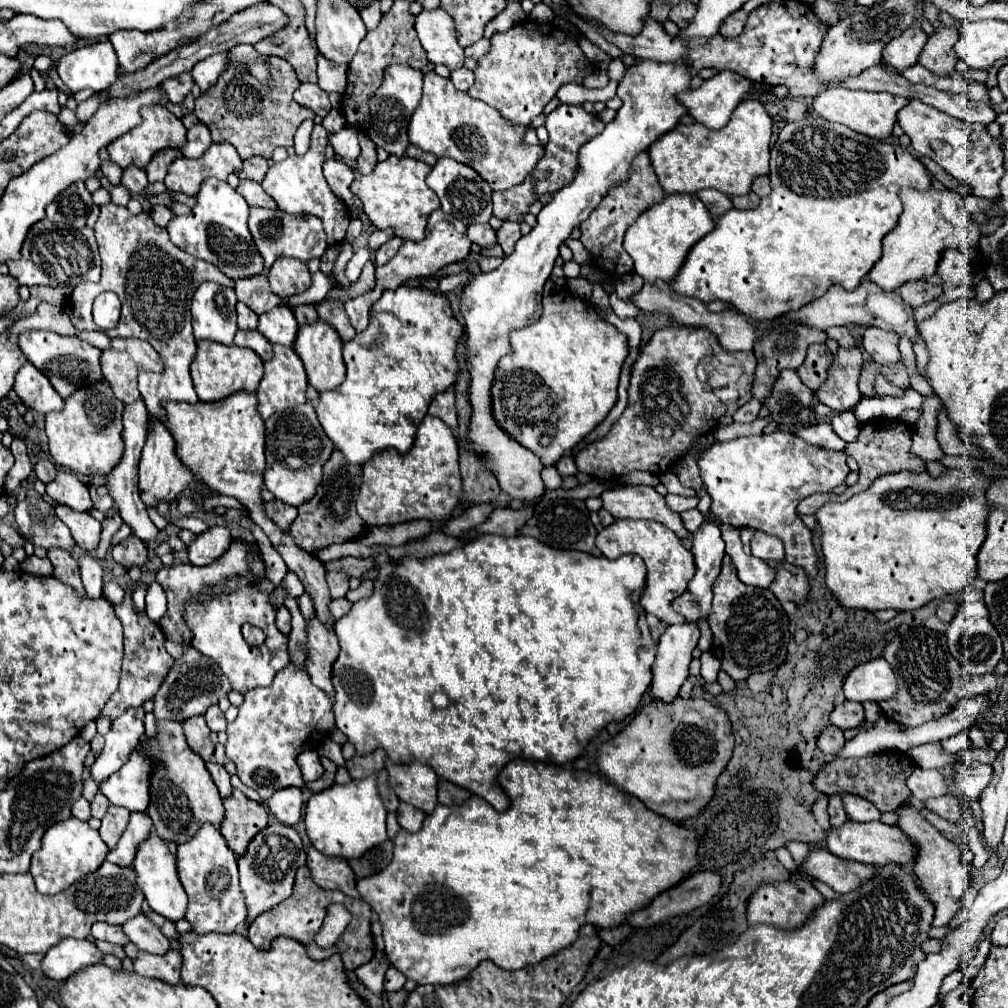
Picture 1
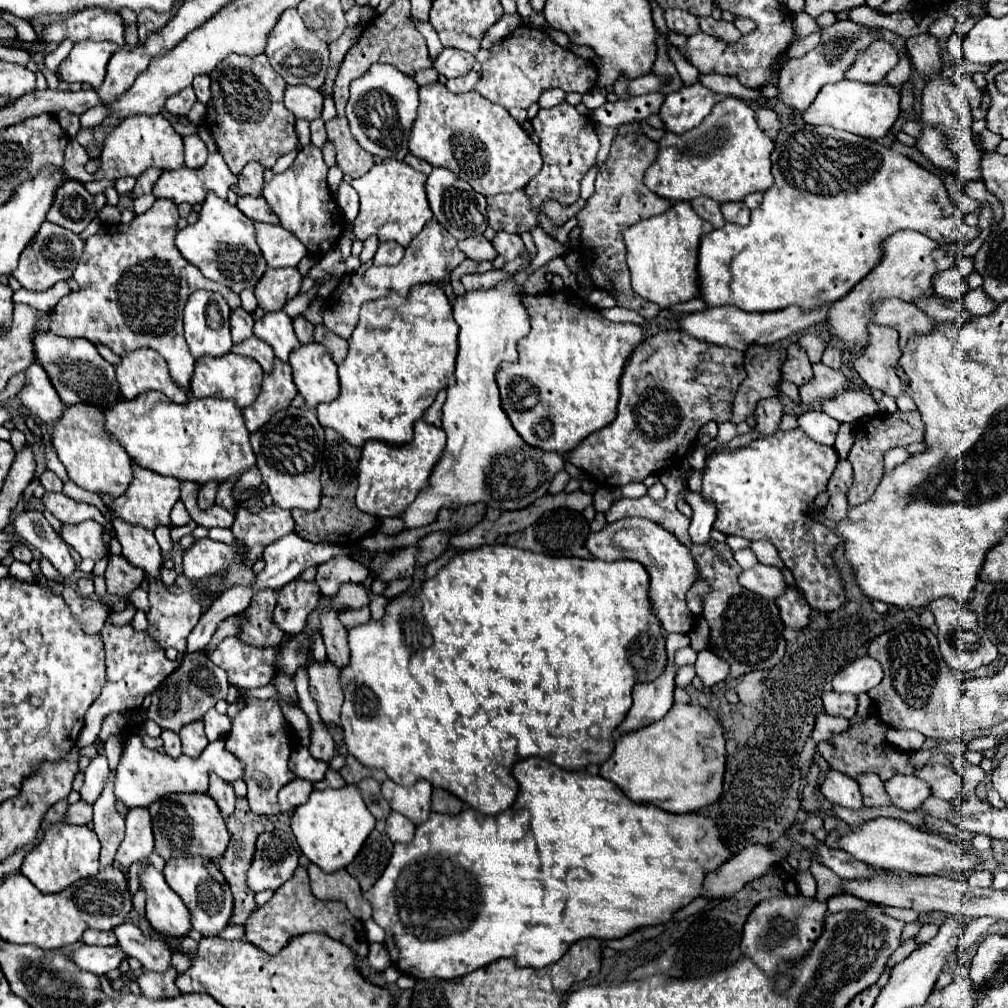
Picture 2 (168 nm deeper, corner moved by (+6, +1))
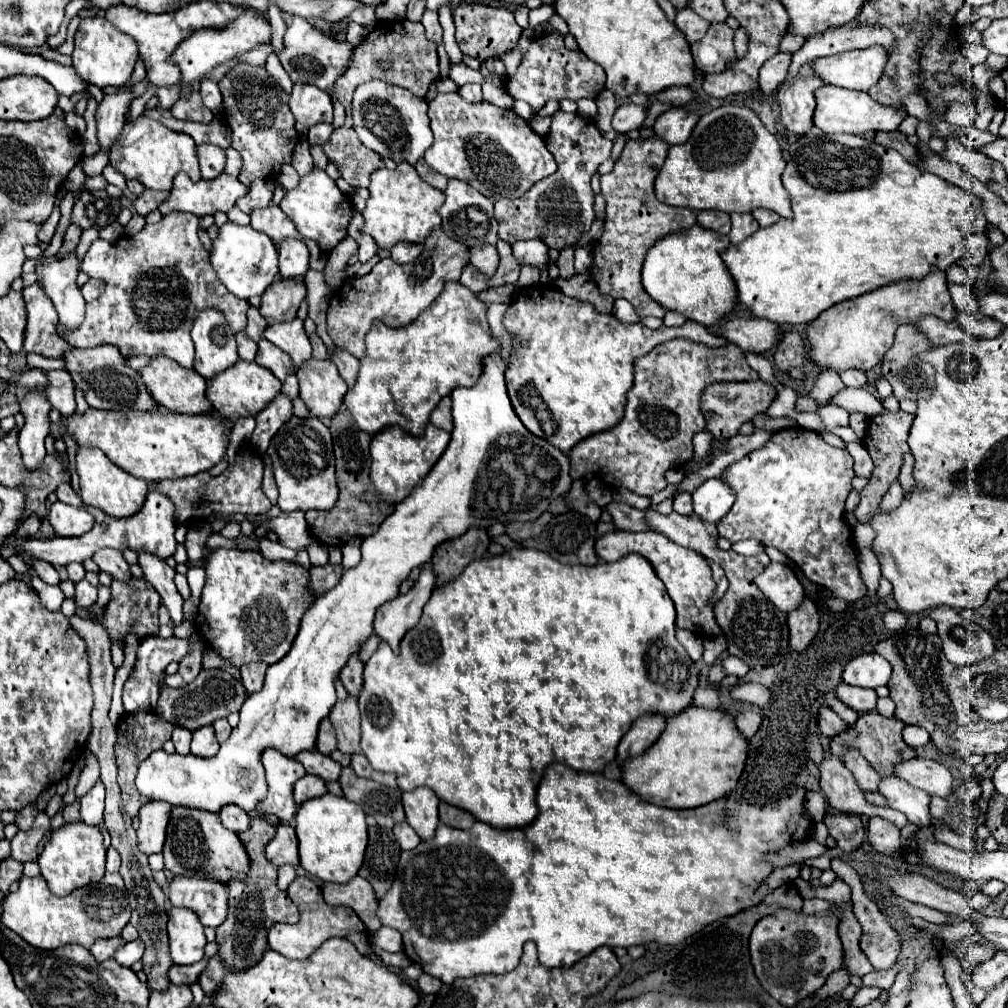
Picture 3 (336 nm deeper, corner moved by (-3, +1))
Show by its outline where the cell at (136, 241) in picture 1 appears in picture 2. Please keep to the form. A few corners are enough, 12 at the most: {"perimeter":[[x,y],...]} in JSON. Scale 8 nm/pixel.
{"perimeter":[[177,205],[101,225],[49,331],[141,347],[189,387],[185,301],[219,291],[173,245]]}

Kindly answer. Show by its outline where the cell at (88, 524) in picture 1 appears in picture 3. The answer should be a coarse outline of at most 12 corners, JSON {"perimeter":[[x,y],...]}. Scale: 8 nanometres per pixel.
{"perimeter":[[98,549],[92,561],[118,581],[130,579],[130,567],[118,549]]}

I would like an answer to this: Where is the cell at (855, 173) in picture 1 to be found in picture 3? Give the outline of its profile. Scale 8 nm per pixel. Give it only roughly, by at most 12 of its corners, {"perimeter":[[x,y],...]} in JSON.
{"perimeter":[[860,135],[796,137],[794,217],[720,253],[812,323],[988,253],[978,197]]}

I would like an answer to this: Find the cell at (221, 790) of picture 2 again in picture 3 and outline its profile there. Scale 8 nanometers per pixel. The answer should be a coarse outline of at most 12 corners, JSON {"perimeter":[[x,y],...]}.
{"perimeter":[[238,805],[220,809],[222,825],[230,831],[246,831],[248,813]]}

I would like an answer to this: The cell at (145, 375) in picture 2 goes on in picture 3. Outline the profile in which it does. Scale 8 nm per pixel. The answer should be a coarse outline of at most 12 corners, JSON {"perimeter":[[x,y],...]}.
{"perimeter":[[164,355],[140,377],[160,407],[198,415],[212,409],[206,379]]}

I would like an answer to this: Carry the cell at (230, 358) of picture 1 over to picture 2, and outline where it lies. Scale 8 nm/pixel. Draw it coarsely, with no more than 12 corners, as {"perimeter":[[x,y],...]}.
{"perimeter":[[235,353],[201,357],[191,393],[239,409],[261,391],[263,369]]}

